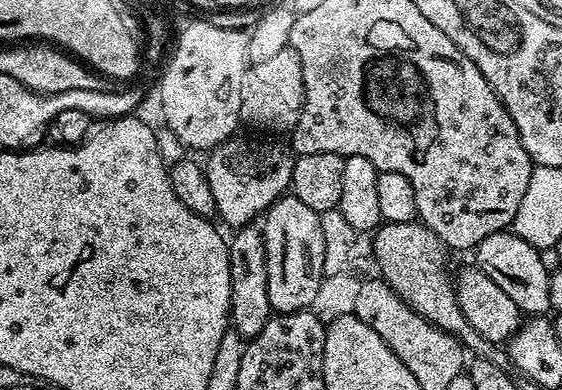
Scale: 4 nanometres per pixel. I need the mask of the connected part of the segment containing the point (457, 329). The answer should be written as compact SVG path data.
M412 220L408 223L386 223L373 234L373 237L374 257L378 260L379 271L382 272L379 273L381 280L387 281L392 289L400 295L400 299L404 299L404 303L408 303L414 311L424 315L424 319L428 319L436 327L440 327L452 334L453 337L458 338L474 357L488 359L492 363L496 363L496 367L501 369L511 368L509 352L502 345L493 345L490 341L482 338L476 331L472 331L468 319L464 319L464 311L460 311L460 303L456 299L454 277L452 273L446 270L447 247L429 227L419 223L417 220Z

